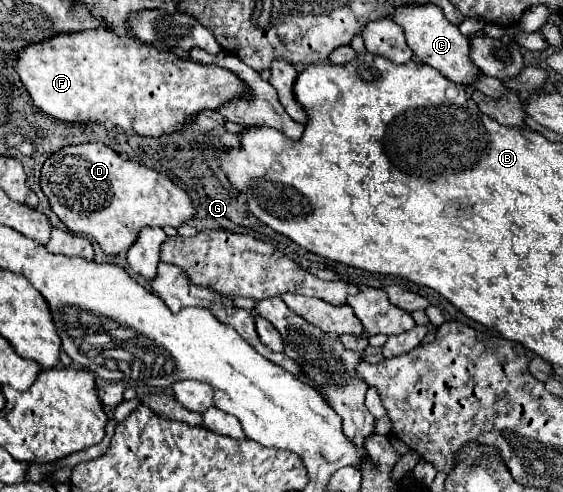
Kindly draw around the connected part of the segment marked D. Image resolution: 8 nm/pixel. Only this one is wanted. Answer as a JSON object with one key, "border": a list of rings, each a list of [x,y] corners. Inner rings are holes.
{"border":[[[82,143],[82,145],[68,145],[58,149],[44,161],[40,183],[58,219],[72,233],[96,239],[106,255],[126,253],[128,247],[136,241],[138,231],[142,227],[148,225],[178,227],[194,217],[194,205],[182,187],[172,183],[164,173],[158,173],[140,163],[118,157],[118,153],[104,143]]]}

